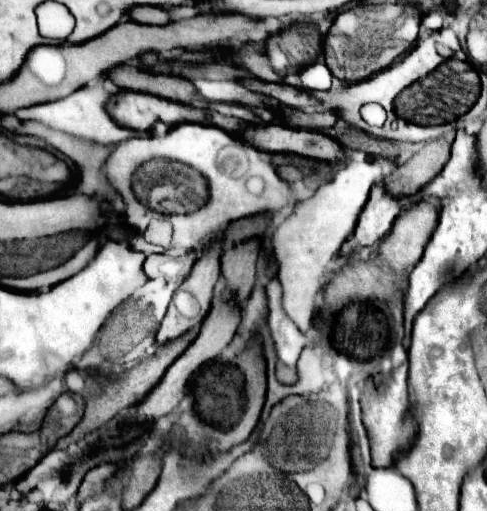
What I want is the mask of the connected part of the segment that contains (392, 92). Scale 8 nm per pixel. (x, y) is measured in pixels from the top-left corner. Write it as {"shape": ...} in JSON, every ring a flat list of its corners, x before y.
{"shape":[[439,29,439,31,433,31,431,35,427,35,427,39,421,39,421,37,419,37,419,39,415,41,415,47,413,47,399,63,393,63,391,67,381,69,379,73,371,75,371,77,365,79,365,81,347,85,347,87,345,87,341,93,337,93,337,95,323,97,323,93,317,93,317,91,307,91,307,93,309,93,311,97,319,99,321,103,325,103,325,107,327,107,329,111,335,111,347,125,365,131,365,121,361,119,359,109,361,109,365,103,379,103,381,107,385,107,385,99,395,99,395,95,401,93,405,87,409,87,409,85,415,83,419,77,425,77,425,75,431,73,437,65,441,65,441,63,443,63,443,57,435,51,435,43,451,45,451,47,457,47,457,45,459,45,457,41,451,41,451,43,449,43,449,41,447,41,447,35,451,35,449,29]]}

